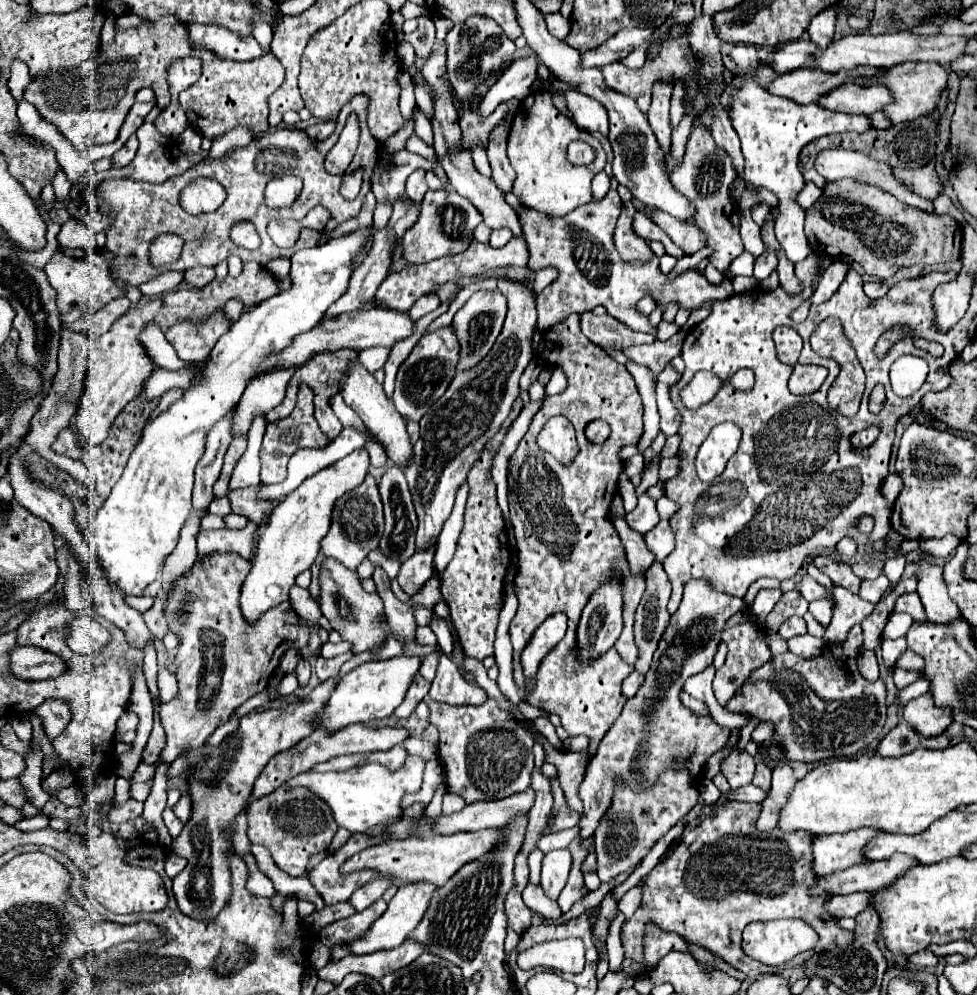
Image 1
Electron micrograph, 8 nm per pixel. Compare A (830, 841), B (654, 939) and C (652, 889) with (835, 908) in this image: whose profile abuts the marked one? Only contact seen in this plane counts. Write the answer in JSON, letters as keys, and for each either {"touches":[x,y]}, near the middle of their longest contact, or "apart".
{"A":"apart","B":"apart","C":{"touches":[827,910]}}

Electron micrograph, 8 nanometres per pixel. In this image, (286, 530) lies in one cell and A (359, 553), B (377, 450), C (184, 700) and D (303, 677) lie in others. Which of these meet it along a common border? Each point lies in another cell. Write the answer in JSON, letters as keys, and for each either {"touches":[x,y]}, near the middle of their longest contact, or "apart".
{"A":{"touches":[332,509]},"B":{"touches":[368,455]},"C":{"touches":[239,600]},"D":"apart"}

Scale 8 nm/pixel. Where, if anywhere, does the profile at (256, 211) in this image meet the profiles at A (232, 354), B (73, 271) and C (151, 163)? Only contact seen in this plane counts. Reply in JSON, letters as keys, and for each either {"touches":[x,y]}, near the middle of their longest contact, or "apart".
{"A":{"touches":[302,249]},"B":{"touches":[108,271]},"C":{"touches":[147,181]}}

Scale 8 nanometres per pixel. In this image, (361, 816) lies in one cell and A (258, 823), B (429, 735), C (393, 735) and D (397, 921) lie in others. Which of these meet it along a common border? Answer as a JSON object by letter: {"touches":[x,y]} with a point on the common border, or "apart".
{"A":{"touches":[318,798]},"B":{"touches":[417,756]},"C":{"touches":[296,775]},"D":"apart"}

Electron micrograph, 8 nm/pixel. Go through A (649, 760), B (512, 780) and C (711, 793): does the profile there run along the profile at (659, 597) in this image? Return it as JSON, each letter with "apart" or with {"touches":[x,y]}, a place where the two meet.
{"A":{"touches":[657,644]},"B":"apart","C":"apart"}

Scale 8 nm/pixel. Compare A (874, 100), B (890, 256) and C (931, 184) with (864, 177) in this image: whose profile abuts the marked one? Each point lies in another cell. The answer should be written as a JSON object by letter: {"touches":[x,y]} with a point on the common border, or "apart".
{"A":"apart","B":{"touches":[884,192]},"C":{"touches":[910,187]}}

